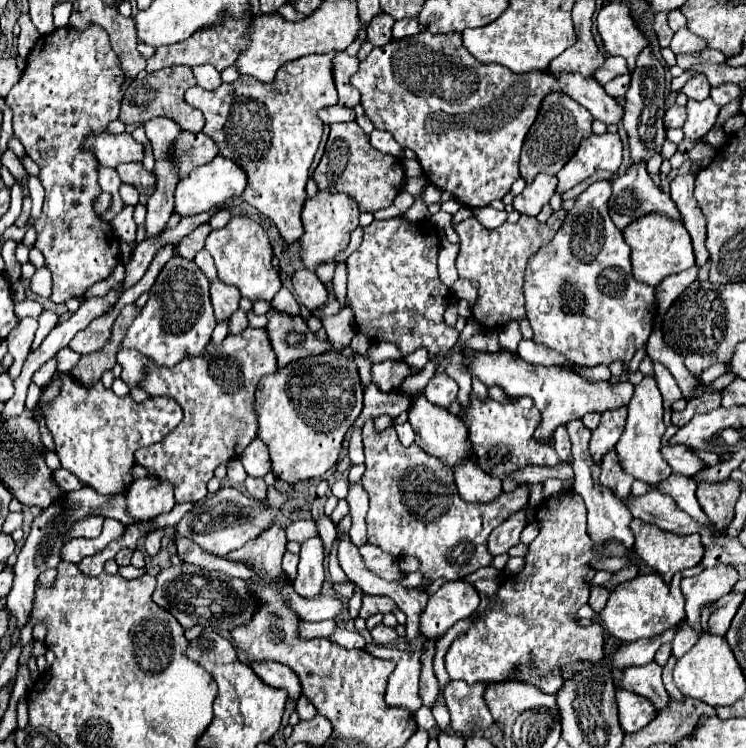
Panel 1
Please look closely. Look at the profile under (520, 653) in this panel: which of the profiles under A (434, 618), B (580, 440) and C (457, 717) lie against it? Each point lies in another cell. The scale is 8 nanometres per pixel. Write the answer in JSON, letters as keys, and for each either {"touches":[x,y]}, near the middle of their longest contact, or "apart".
{"A":{"touches":[478,606]},"B":{"touches":[589,534]},"C":{"touches":[467,682]}}

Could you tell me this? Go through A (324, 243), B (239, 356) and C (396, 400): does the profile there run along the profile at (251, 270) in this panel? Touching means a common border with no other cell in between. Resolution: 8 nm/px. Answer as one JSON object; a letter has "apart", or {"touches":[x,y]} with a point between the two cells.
{"A":"apart","B":"apart","C":"apart"}

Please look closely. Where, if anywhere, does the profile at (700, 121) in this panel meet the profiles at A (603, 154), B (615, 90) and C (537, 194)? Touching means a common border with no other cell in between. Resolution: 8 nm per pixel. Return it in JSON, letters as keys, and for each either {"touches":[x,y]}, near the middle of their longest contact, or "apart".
{"A":"apart","B":"apart","C":"apart"}

